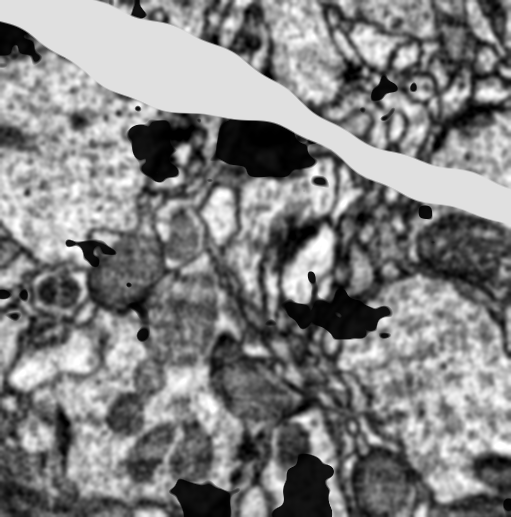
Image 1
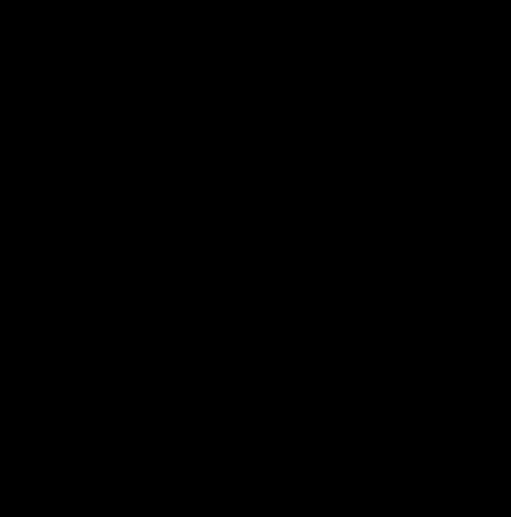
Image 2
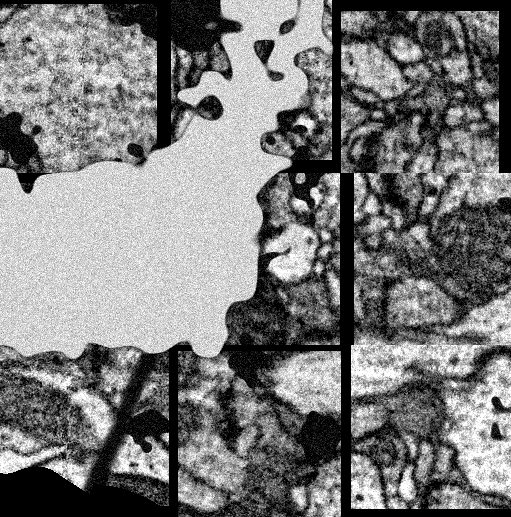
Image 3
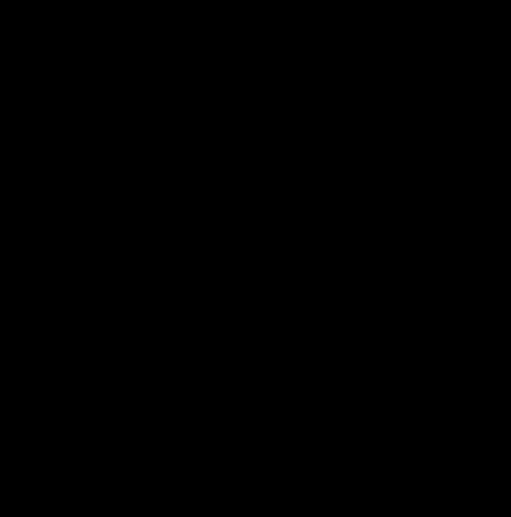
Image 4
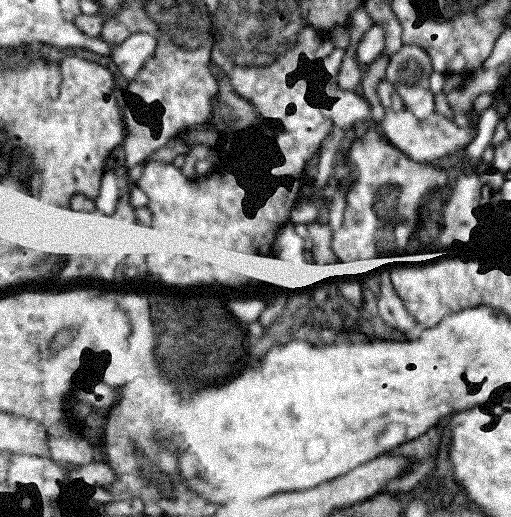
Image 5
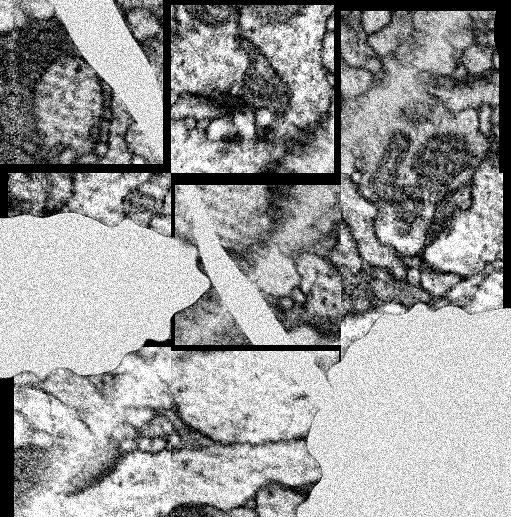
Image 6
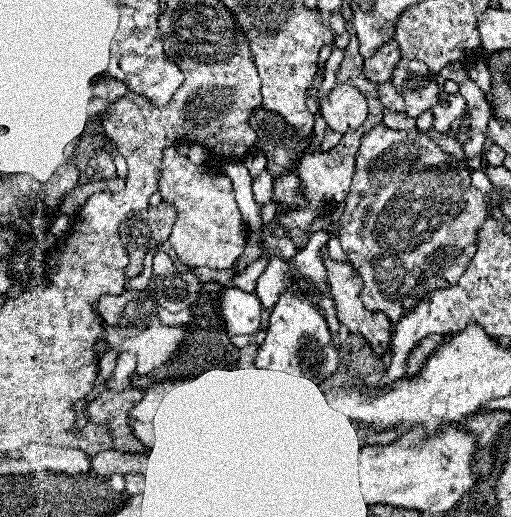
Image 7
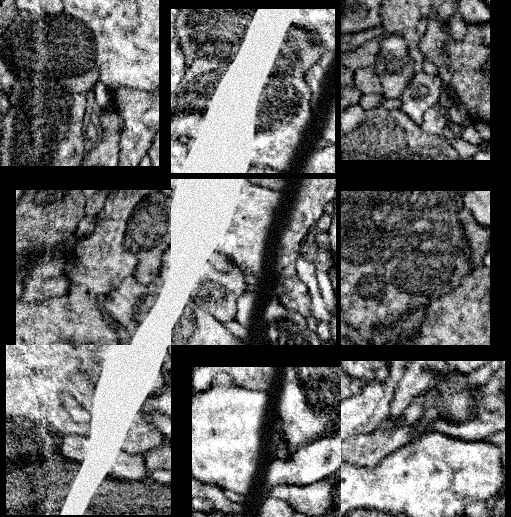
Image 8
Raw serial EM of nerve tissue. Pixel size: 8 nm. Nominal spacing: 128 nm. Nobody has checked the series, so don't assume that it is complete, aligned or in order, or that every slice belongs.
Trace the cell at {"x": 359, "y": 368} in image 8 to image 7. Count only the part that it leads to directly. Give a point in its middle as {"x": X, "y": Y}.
{"x": 345, "y": 284}

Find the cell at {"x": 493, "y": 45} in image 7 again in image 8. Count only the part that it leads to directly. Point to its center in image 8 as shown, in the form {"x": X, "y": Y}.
{"x": 472, "y": 6}

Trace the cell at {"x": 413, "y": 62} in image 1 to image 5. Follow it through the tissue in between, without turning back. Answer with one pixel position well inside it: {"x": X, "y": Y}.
{"x": 372, "y": 45}

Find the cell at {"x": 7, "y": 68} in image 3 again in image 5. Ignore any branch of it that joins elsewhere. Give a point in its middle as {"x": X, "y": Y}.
{"x": 68, "y": 141}

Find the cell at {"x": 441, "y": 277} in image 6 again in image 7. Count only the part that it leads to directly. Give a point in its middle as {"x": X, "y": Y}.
{"x": 428, "y": 347}

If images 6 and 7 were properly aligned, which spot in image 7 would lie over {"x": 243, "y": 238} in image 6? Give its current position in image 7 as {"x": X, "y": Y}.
{"x": 225, "y": 262}

